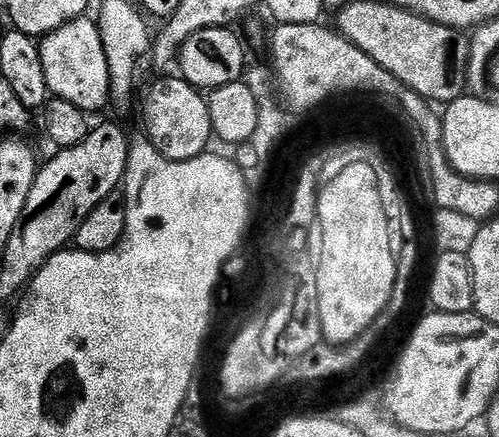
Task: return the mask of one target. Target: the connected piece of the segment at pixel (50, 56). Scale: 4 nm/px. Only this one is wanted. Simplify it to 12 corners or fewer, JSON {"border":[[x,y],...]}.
{"border":[[92,18],[40,40],[53,99],[78,112],[110,102],[109,66]]}

